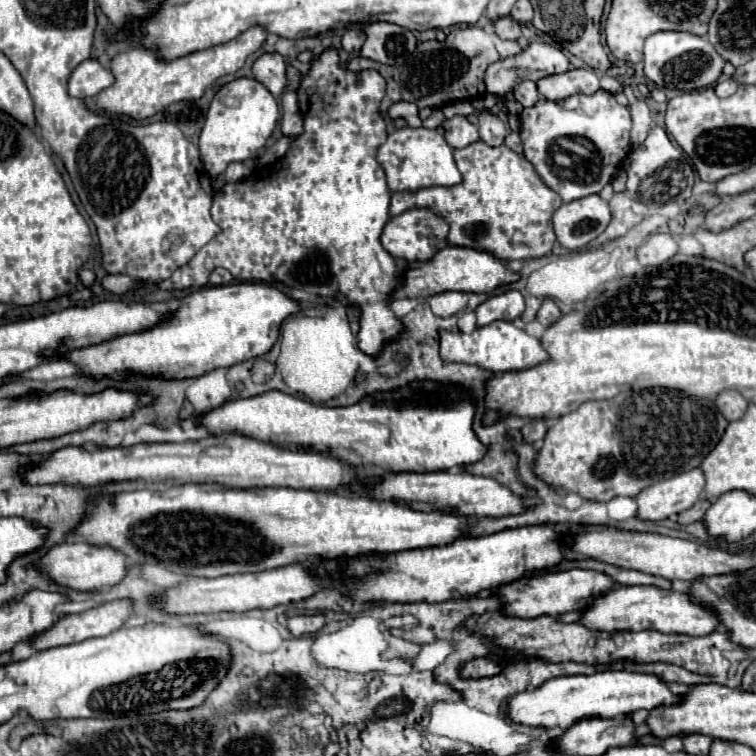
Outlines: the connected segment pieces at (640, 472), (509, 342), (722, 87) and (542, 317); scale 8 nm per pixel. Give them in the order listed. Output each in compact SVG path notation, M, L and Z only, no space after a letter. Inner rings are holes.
M655 387L647 391L627 391L603 401L585 401L577 411L551 421L545 443L535 459L535 473L547 485L575 491L591 501L609 501L617 495L637 497L645 487L657 481L699 467L719 443L727 425L729 421L719 413L713 401L673 389Z
M493 321L485 327L477 327L473 333L449 333L441 331L441 357L449 361L469 363L477 367L485 367L493 373L509 373L509 371L525 371L549 361L549 353L545 351L541 339L531 337L525 329L515 327L509 321Z
M721 79L717 85L715 85L715 93L719 97L731 97L733 93L737 91L737 83L733 79Z
M545 299L539 313L537 313L537 321L543 325L543 327L551 327L553 323L557 323L561 319L561 309L555 305L555 301L551 299Z

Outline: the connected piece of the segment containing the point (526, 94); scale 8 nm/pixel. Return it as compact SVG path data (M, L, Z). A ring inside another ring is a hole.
M521 81L521 83L517 83L517 87L513 89L513 95L515 95L515 99L523 107L533 107L541 99L541 95L537 91L537 85L533 81Z

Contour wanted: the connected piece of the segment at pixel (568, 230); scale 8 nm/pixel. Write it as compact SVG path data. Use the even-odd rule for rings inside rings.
M599 195L563 203L553 215L555 235L565 249L581 249L591 243L607 229L609 221L609 205Z

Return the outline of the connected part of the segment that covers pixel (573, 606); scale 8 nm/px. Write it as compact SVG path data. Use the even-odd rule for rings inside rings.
M569 569L559 573L541 573L533 577L523 577L509 585L499 587L499 597L505 601L505 613L517 615L525 619L541 617L541 615L563 615L569 611L583 611L589 607L597 597L609 593L615 587L611 575L601 571L583 571L583 569Z

